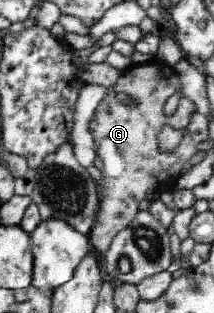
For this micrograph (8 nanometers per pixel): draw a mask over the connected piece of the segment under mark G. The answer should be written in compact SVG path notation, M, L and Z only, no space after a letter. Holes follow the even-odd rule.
M166 63L134 64L122 72L117 84L107 90L106 98L95 110L89 126L97 149L94 166L101 170L105 185L101 186L99 212L88 236L95 251L102 255L109 250L119 232L133 222L140 211L138 204L147 191L153 188L160 192L174 190L183 180L184 164L196 154L197 142L189 133L189 122L193 114L198 113L195 102L181 97L176 112L169 116L165 114L165 104L180 90L176 71ZM118 93L127 95L129 102L118 100ZM166 124L183 131L175 152L161 152L157 146L157 134Z

